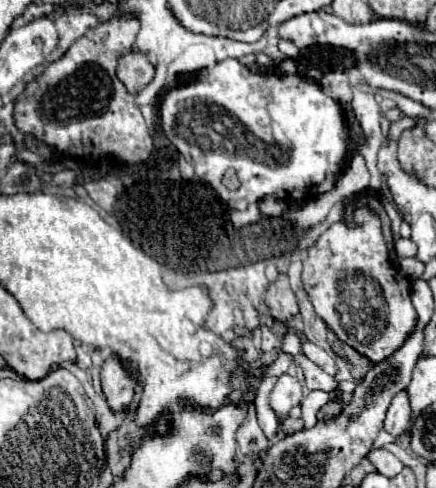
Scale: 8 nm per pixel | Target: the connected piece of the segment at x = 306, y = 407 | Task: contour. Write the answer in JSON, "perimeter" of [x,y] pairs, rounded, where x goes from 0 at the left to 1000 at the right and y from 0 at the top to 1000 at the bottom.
{"perimeter":[[[718,799],[709,803],[695,824],[690,824],[690,840],[695,840],[695,865],[700,865],[700,877],[718,877],[727,869],[727,857],[722,848],[732,844],[736,832],[745,832],[755,824],[755,807],[741,803],[741,799]]]}

